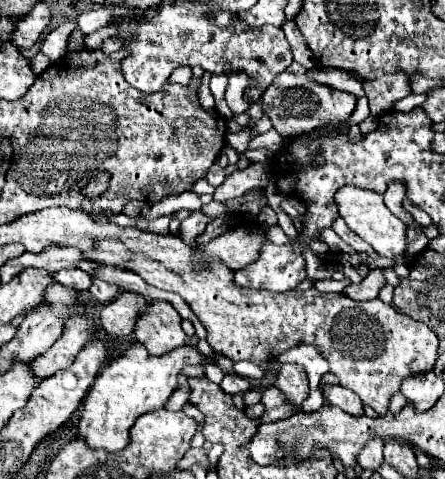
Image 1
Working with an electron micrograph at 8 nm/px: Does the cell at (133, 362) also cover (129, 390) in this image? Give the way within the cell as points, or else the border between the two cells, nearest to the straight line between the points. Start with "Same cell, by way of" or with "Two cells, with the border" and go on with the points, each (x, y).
Same cell, by way of (129, 377)

